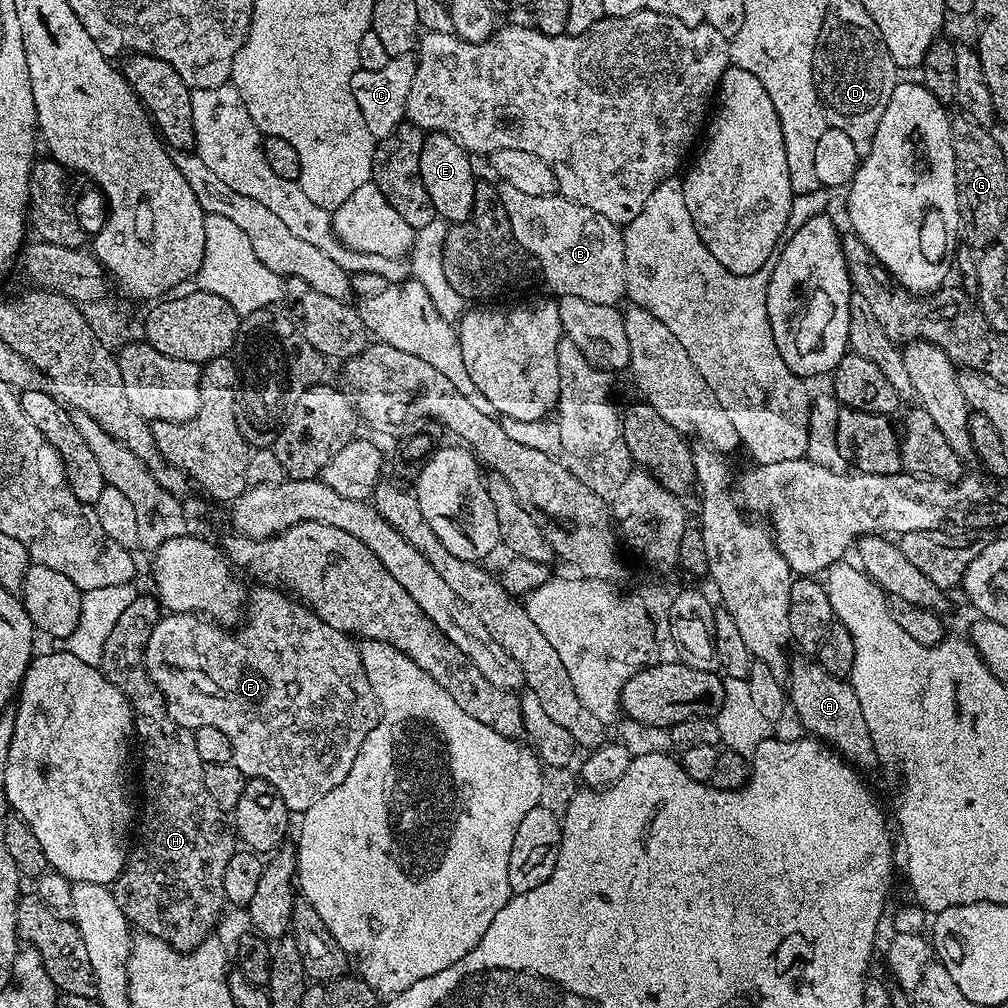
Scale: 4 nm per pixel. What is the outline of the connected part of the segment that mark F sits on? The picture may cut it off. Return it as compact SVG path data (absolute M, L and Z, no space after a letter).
M256 586L248 600L248 613L244 616L244 625L236 633L223 632L219 627L223 628L211 619L201 618L190 612L161 615L152 625L152 633L144 647L145 670L163 694L165 701L176 703L182 715L196 720L195 723L199 726L216 726L218 730L222 730L222 734L226 734L226 738L230 738L232 763L238 766L245 778L270 782L270 786L274 786L274 790L282 794L282 802L286 802L289 813L302 814L320 796L326 795L334 786L341 784L346 774L350 774L350 766L354 766L354 758L358 758L362 742L366 742L370 730L374 730L374 726L382 718L382 706L376 701L374 690L364 673L359 647L355 643L352 645L353 641L345 633L322 622L322 618L318 618L311 608L289 598L283 591L272 586Z

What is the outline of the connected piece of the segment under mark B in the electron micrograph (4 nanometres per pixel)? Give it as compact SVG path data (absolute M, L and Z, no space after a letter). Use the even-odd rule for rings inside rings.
M506 183L499 185L498 195L514 238L533 256L542 280L556 294L613 306L625 299L624 233L610 218L602 218L602 214L578 206L565 196L522 194L522 190Z

